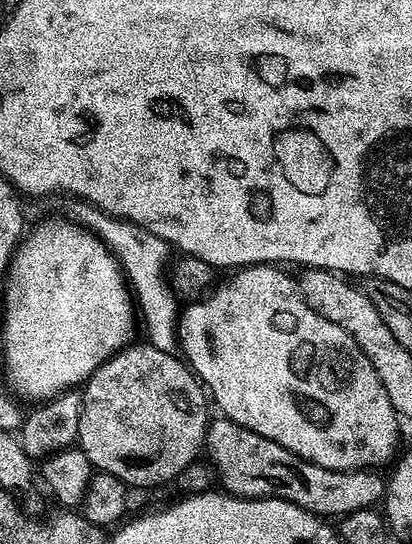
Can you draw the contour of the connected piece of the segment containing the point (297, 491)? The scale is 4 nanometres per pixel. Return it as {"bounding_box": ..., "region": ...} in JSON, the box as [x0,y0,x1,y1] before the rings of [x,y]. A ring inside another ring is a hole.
{"bounding_box":[205,418,385,518],"region":[[[226,418],[212,419],[207,426],[207,439],[205,452],[209,457],[217,473],[217,484],[224,492],[230,492],[233,496],[244,496],[250,500],[264,500],[265,498],[277,498],[285,502],[293,502],[305,510],[314,512],[324,518],[342,518],[348,512],[369,508],[379,503],[385,496],[384,477],[378,476],[378,471],[366,468],[357,468],[354,472],[342,472],[341,470],[329,470],[325,466],[317,466],[289,450],[285,446],[277,446],[269,438],[261,438],[261,434],[253,434],[245,426]]]}

